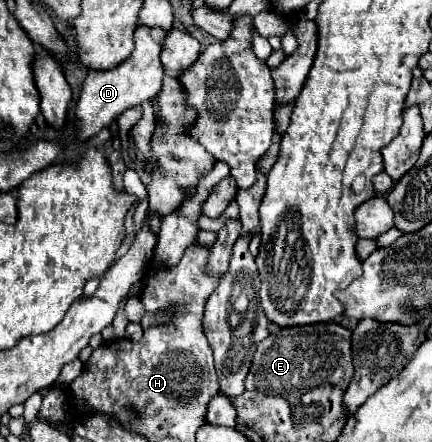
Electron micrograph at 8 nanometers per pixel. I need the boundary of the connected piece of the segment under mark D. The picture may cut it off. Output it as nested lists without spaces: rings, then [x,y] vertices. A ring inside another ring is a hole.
[[[138,26],[134,32],[134,50],[122,64],[118,64],[108,72],[94,72],[94,70],[88,72],[74,110],[74,128],[76,128],[74,136],[78,140],[84,142],[94,138],[102,128],[114,124],[122,112],[142,104],[144,100],[154,98],[160,92],[164,74],[160,62],[160,46],[164,42],[164,36],[166,32],[162,28]]]

